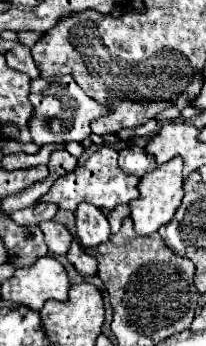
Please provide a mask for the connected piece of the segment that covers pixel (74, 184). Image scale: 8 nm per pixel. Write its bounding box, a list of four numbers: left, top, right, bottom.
[38,145,138,211]

